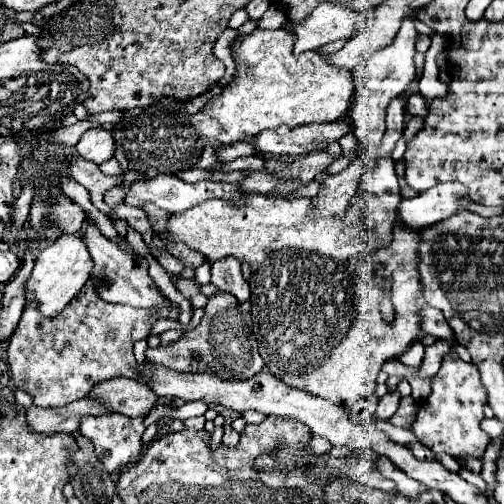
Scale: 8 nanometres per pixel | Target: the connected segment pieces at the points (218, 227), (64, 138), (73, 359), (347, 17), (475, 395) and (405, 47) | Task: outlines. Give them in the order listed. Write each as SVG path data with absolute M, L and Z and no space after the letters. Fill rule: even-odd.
M251 193L249 197L245 197L243 201L243 207L237 207L237 205L231 205L227 201L221 201L221 199L211 199L211 201L205 201L189 211L183 211L183 213L177 213L177 215L171 215L169 219L169 233L171 233L171 241L183 241L187 243L191 249L203 253L209 261L217 261L217 259L223 259L227 255L233 255L245 263L251 265L251 317L253 317L253 333L257 337L257 343L259 343L259 353L265 361L265 367L275 375L279 377L283 383L291 385L291 387L297 387L297 389L303 389L303 391L309 391L313 395L319 395L335 405L341 405L341 407L349 407L353 403L357 403L361 397L369 395L375 391L375 385L377 385L377 373L383 365L383 361L387 359L393 359L393 357L399 357L401 353L405 353L417 339L419 339L419 331L421 331L421 309L423 309L423 283L421 283L421 273L419 269L415 269L415 259L419 259L419 245L423 243L423 229L415 229L415 227L409 227L405 225L399 215L397 215L397 221L393 223L391 227L391 241L385 243L385 245L373 245L373 235L367 233L367 225L363 225L363 199L359 199L359 195L355 195L351 201L349 201L349 207L347 211L343 213L343 217L311 217L311 209L317 205L317 197L291 197L291 199L285 199L285 197L269 197L269 195L255 195ZM371 257L373 263L371 263L371 271L369 271L369 279L363 281L361 273L363 273L363 259ZM385 291L391 291L389 299L393 303L393 309L395 309L395 319L393 323L387 323L383 321L381 313L379 313L379 301L383 297Z
M78 121L70 127L59 127L59 129L56 129L53 140L56 144L69 148L75 146L83 133L92 127L101 127L107 129L107 131L113 131L113 125L109 125L109 123Z
M89 281L81 289L81 293L76 295L73 301L69 301L69 305L65 305L61 315L57 315L55 319L45 319L37 307L39 305L33 305L33 303L25 305L21 321L7 345L7 363L11 369L13 383L25 389L33 397L33 403L37 407L63 407L67 403L87 397L97 383L103 383L109 379L117 379L117 377L137 379L133 343L139 339L147 339L157 319L179 321L179 315L181 315L181 309L177 303L171 303L161 309L135 309L129 305L107 303L97 295L95 281Z
M327 1L321 3L303 23L285 23L285 27L297 35L295 53L303 53L309 49L321 49L337 39L349 41L365 29L365 11L347 7L339 1Z
M449 351L443 357L441 369L433 379L433 393L421 403L411 429L417 439L433 453L447 453L453 457L483 457L489 437L485 431L481 431L479 423L485 417L483 407L487 403L487 389L479 379L477 367L473 363L461 361L453 351Z
M409 15L401 21L401 29L397 31L395 39L381 51L373 53L365 63L361 63L357 69L353 69L353 79L355 79L355 97L351 105L351 119L353 123L353 133L359 139L361 153L369 149L369 141L381 141L385 133L385 111L391 99L399 97L409 83L415 79L415 65L413 57L417 53L415 43L419 33L415 31L415 15Z

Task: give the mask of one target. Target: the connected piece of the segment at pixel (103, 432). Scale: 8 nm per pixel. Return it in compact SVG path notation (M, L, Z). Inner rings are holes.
M109 413L105 417L85 417L85 421L81 421L81 429L79 429L79 433L95 445L95 455L105 465L107 473L115 473L121 467L139 461L141 449L143 449L141 447L143 431L145 431L145 427L143 427L141 417L131 419L121 413Z

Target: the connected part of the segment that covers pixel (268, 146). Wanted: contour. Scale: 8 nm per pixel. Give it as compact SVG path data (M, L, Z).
M343 121L333 123L309 123L289 129L281 125L279 129L261 131L249 143L267 155L275 157L303 157L315 151L325 151L331 141L337 141L349 133L349 125Z

